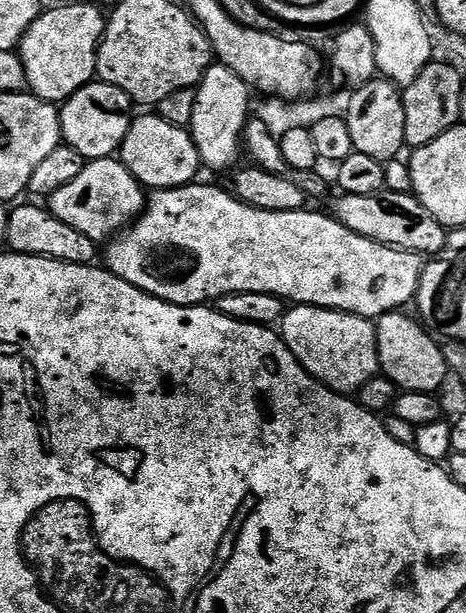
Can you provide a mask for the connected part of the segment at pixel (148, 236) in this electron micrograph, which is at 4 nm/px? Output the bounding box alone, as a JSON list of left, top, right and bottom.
[106,182,426,321]

